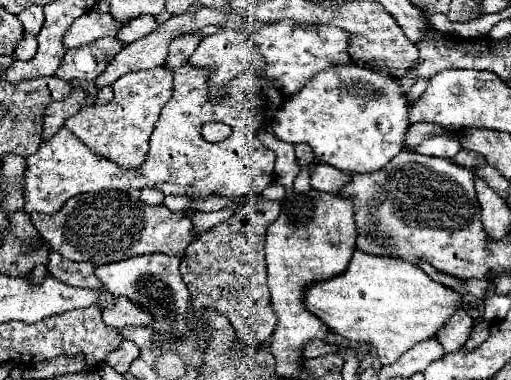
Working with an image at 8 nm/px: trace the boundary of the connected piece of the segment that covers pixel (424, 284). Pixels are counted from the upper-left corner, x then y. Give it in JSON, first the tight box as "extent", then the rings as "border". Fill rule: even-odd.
{"extent":[305,250,461,364],"border":[[[355,250],[349,268],[339,278],[307,288],[305,304],[313,314],[321,316],[335,334],[351,342],[375,346],[381,364],[393,364],[417,342],[437,338],[451,316],[461,308],[461,296],[435,282],[419,266],[399,260],[397,256],[375,256]]]}

